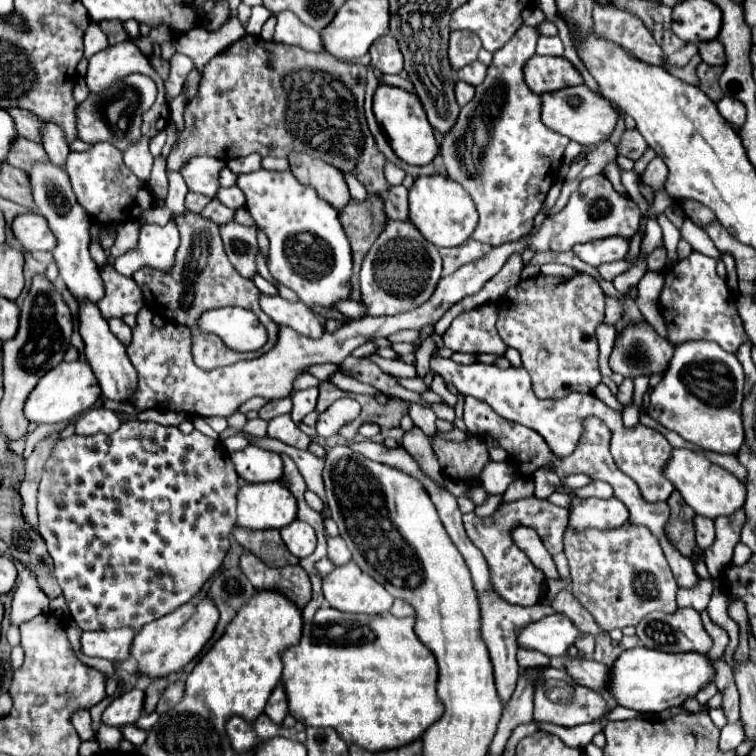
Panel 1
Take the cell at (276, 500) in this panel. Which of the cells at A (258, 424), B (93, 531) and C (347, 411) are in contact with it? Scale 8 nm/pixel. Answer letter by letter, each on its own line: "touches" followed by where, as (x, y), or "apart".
A: apart
B: touches (236, 503)
C: apart

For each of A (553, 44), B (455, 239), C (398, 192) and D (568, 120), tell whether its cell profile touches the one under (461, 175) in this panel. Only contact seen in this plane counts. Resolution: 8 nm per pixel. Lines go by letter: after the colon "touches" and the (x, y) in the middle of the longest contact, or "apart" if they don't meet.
A: touches (536, 44)
B: touches (470, 198)
C: apart
D: touches (546, 126)

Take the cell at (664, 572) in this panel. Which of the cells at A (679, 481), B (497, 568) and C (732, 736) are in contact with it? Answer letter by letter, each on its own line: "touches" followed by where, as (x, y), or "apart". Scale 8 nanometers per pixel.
A: apart
B: touches (563, 539)
C: apart

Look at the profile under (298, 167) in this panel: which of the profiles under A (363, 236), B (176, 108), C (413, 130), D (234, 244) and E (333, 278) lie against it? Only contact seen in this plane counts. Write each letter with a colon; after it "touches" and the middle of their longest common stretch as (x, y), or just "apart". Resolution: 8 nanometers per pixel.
A: touches (346, 205)
B: apart
C: apart
D: apart
E: touches (314, 190)

